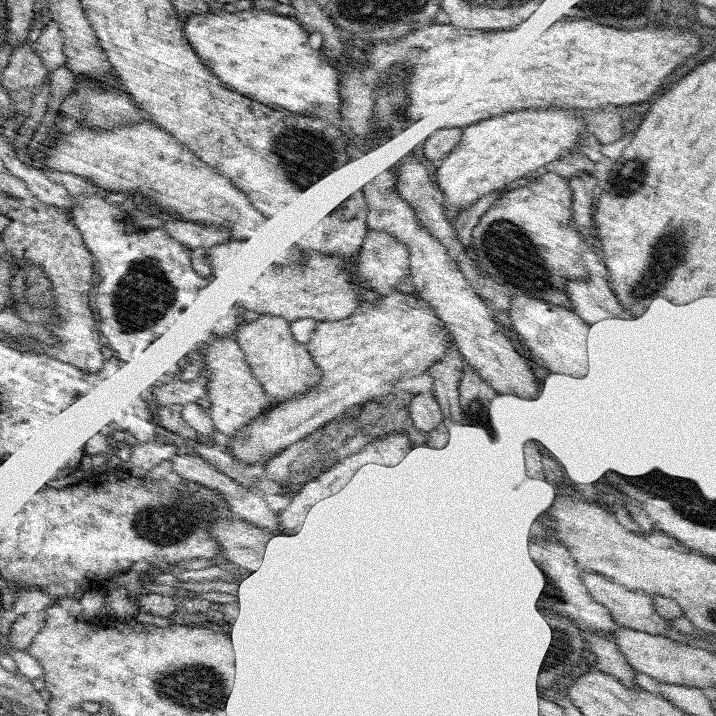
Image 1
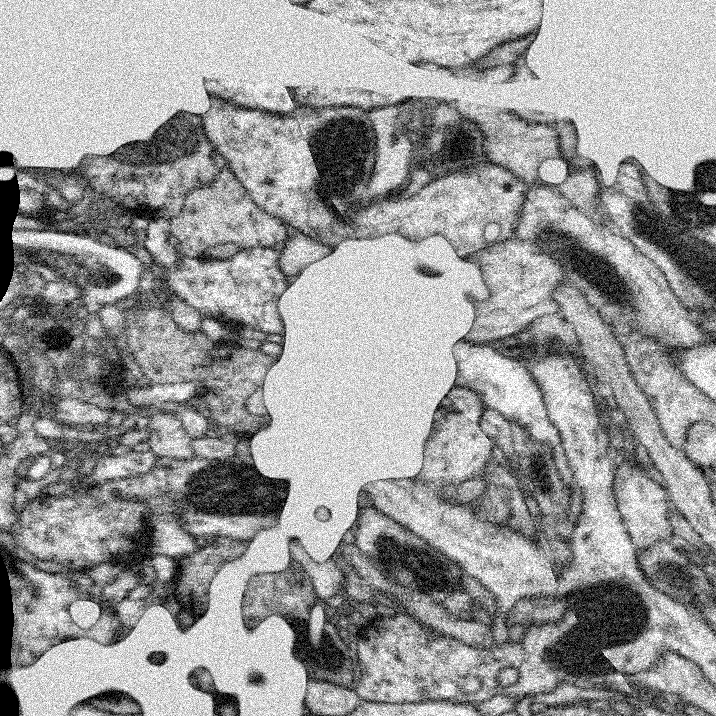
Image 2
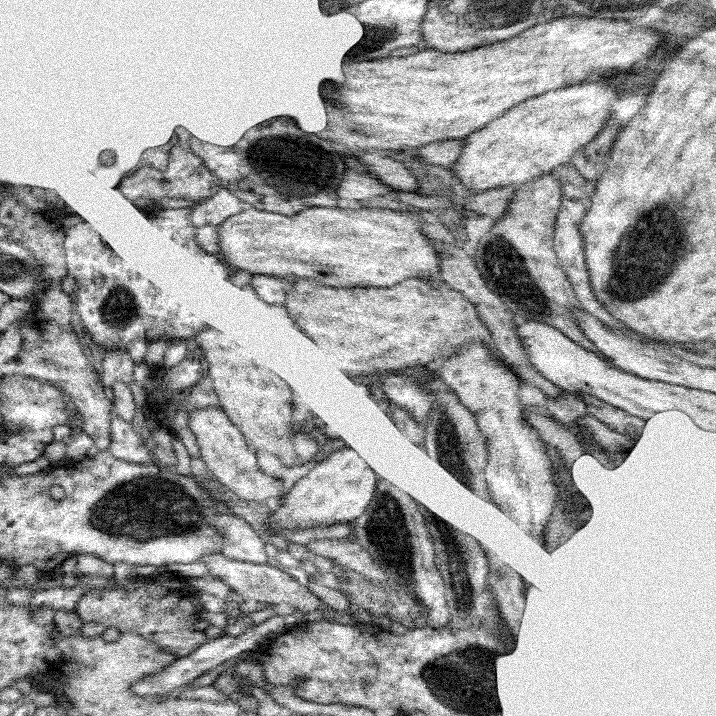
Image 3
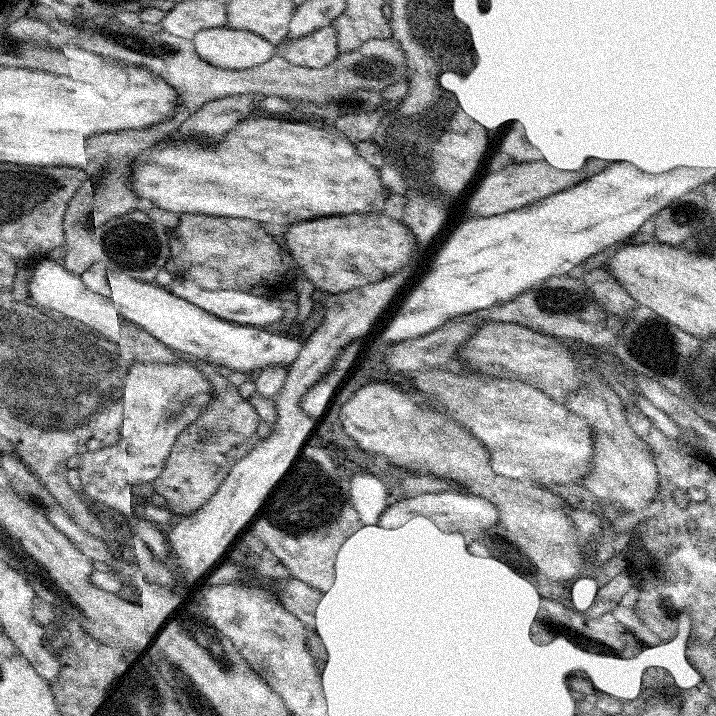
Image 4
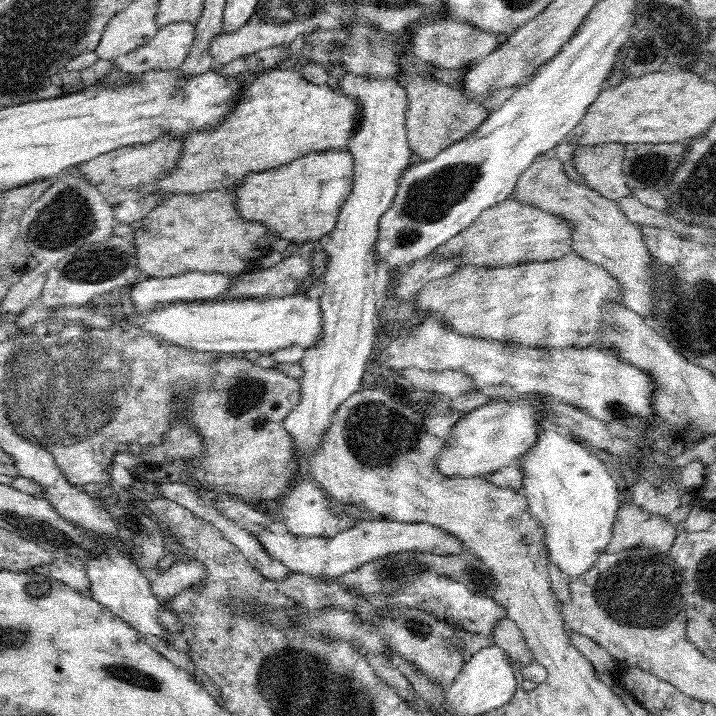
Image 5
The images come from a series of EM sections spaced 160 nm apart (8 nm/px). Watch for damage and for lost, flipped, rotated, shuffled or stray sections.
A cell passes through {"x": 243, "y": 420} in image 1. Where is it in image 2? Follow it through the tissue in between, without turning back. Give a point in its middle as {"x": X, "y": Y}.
{"x": 512, "y": 568}

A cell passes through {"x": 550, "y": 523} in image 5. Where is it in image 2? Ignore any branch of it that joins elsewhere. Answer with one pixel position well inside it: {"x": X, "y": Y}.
{"x": 504, "y": 383}

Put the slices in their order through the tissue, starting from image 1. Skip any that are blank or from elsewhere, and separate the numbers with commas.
1, 3, 2, 5, 4

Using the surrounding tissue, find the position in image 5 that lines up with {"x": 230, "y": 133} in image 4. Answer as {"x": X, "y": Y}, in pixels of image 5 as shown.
{"x": 181, "y": 125}

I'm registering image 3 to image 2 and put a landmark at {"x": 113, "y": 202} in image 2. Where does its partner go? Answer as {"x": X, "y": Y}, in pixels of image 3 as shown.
{"x": 49, "y": 194}

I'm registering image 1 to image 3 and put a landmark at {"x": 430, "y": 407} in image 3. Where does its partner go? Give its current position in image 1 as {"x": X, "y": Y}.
{"x": 466, "y": 416}

